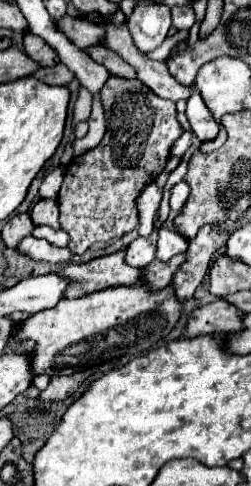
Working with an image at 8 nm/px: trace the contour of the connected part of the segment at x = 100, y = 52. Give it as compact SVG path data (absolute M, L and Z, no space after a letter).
M94 46L86 50L98 64L102 64L110 74L120 76L120 78L136 78L136 70L124 62L116 52L104 48L104 46Z

